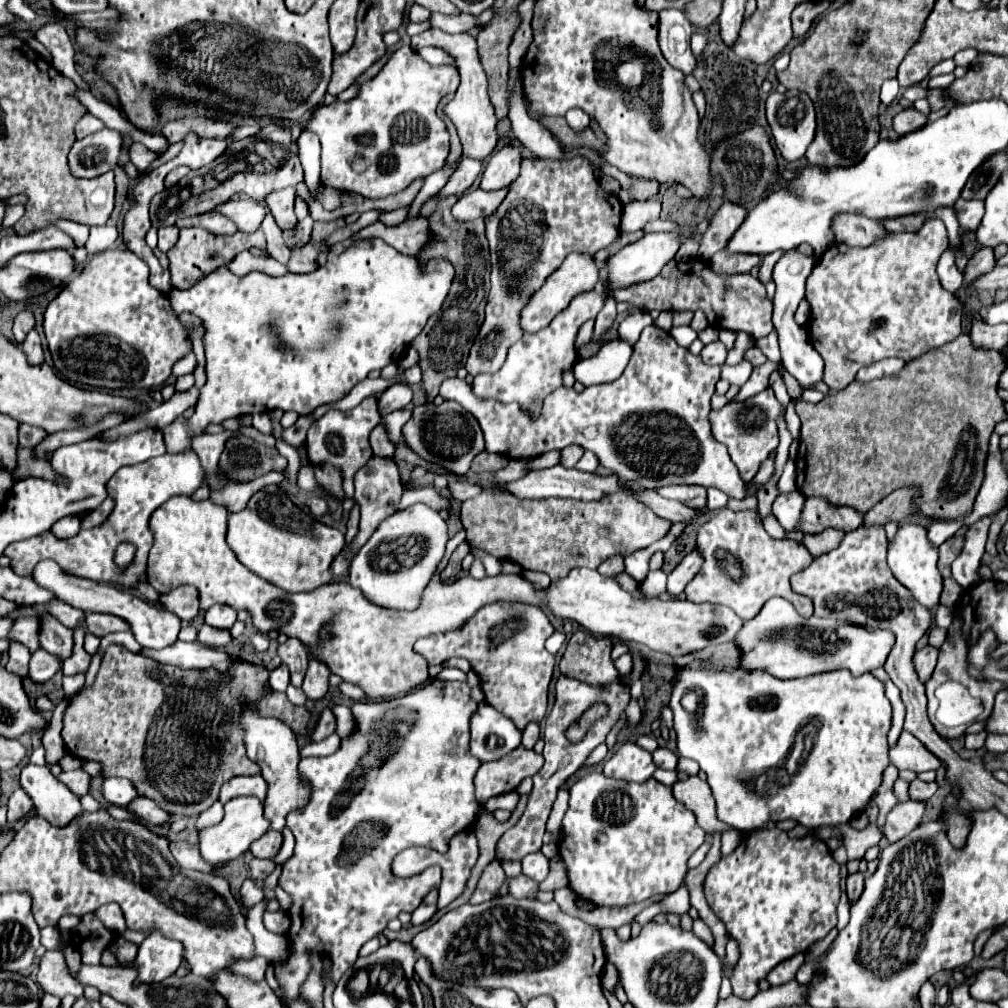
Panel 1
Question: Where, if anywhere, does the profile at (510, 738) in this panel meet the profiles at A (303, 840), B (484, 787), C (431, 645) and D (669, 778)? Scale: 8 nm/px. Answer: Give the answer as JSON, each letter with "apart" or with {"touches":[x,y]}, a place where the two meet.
{"A":{"touches":[469,737]},"B":{"touches":[503,755]},"C":{"touches":[503,714]},"D":"apart"}

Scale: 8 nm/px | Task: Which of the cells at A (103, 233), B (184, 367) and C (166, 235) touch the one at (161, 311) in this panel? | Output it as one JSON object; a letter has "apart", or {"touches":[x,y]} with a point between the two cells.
{"A":{"touches":[100,251]},"B":{"touches":[179,359]},"C":"apart"}

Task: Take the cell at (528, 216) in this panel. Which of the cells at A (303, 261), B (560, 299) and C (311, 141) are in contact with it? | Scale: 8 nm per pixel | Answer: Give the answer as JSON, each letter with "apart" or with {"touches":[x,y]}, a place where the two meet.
{"A":"apart","B":{"touches":[544,282]},"C":"apart"}

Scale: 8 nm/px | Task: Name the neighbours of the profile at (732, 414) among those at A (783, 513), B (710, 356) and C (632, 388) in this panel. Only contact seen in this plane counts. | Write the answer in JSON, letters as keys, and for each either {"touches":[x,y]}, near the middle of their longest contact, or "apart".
{"A":"apart","B":"apart","C":{"touches":[726,449]}}

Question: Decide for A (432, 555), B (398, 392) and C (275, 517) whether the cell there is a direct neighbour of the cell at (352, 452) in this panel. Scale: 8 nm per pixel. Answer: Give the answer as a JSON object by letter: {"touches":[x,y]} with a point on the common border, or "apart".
{"A":"apart","B":{"touches":[377,406]},"C":"apart"}

